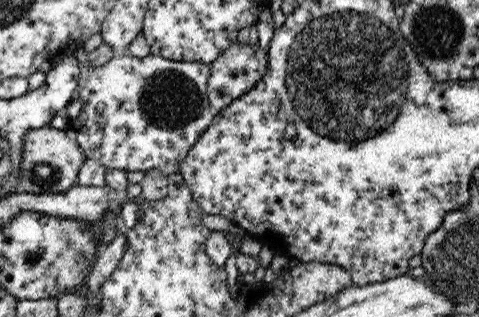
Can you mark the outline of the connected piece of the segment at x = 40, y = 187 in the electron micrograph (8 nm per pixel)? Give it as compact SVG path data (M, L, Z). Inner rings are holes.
M50 126L29 129L23 137L22 165L20 166L19 190L31 194L53 194L65 192L76 184L81 165L87 160L84 150L78 145L75 136L66 130Z

